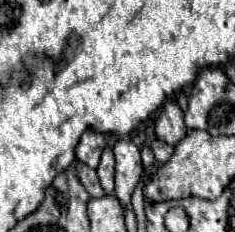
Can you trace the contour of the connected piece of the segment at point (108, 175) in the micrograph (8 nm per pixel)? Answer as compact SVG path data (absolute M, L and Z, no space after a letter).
M107 146L103 150L103 156L101 156L101 162L97 166L97 174L99 174L99 180L101 180L101 186L107 194L113 194L113 176L115 176L115 158L113 158L113 148Z

